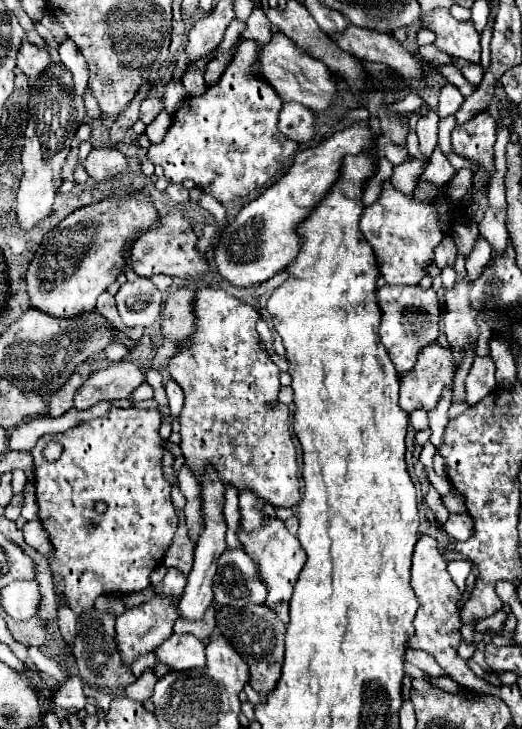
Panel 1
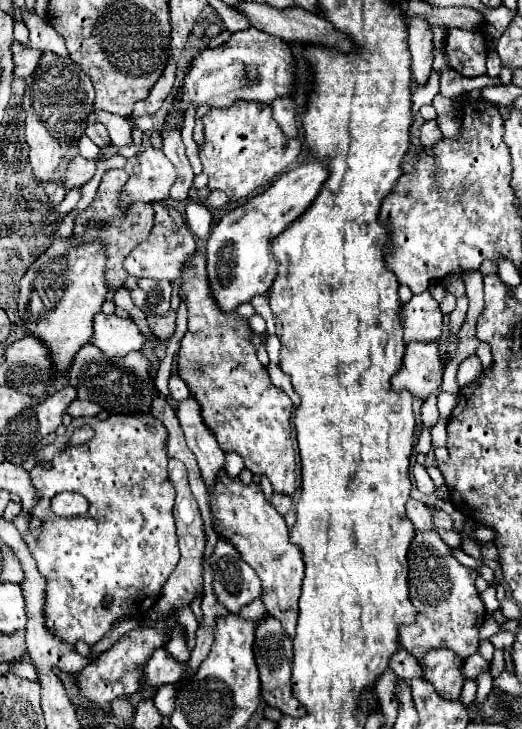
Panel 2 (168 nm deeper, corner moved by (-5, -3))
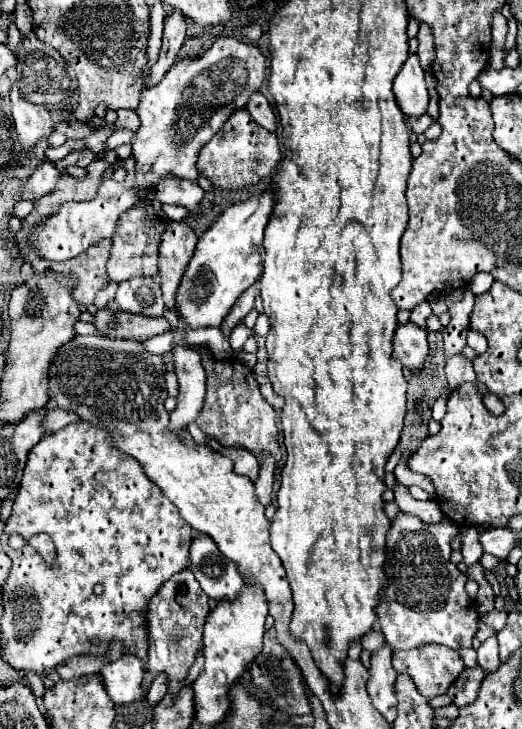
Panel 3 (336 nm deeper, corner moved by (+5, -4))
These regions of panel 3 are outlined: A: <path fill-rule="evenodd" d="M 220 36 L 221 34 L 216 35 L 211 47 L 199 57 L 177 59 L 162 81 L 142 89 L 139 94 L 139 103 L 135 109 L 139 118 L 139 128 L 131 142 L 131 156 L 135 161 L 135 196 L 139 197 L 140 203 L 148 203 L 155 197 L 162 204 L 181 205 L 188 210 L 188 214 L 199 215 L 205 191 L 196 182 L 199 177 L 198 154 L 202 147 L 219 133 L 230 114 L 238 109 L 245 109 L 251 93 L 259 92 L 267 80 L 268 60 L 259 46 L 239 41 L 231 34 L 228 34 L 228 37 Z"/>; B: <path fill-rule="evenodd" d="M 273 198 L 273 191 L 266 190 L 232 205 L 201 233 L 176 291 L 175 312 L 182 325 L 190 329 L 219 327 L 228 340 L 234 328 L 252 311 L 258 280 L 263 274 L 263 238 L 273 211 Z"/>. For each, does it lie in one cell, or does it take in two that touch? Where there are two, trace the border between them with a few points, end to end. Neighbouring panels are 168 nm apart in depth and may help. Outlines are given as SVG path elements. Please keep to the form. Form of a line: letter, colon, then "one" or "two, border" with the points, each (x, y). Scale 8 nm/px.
A: two, border (195, 182), (169, 177), (156, 189), (155, 196)
B: two, border (257, 282), (254, 282), (233, 303), (222, 318), (219, 326)

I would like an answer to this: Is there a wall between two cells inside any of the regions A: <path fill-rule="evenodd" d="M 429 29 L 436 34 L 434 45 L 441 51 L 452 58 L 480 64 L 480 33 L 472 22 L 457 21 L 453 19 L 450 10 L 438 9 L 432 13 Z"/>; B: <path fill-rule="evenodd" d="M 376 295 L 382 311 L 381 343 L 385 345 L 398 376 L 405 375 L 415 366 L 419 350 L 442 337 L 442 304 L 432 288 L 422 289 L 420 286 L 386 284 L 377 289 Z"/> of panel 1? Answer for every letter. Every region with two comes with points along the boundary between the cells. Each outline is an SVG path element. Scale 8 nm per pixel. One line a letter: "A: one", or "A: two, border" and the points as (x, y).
A: one
B: one

